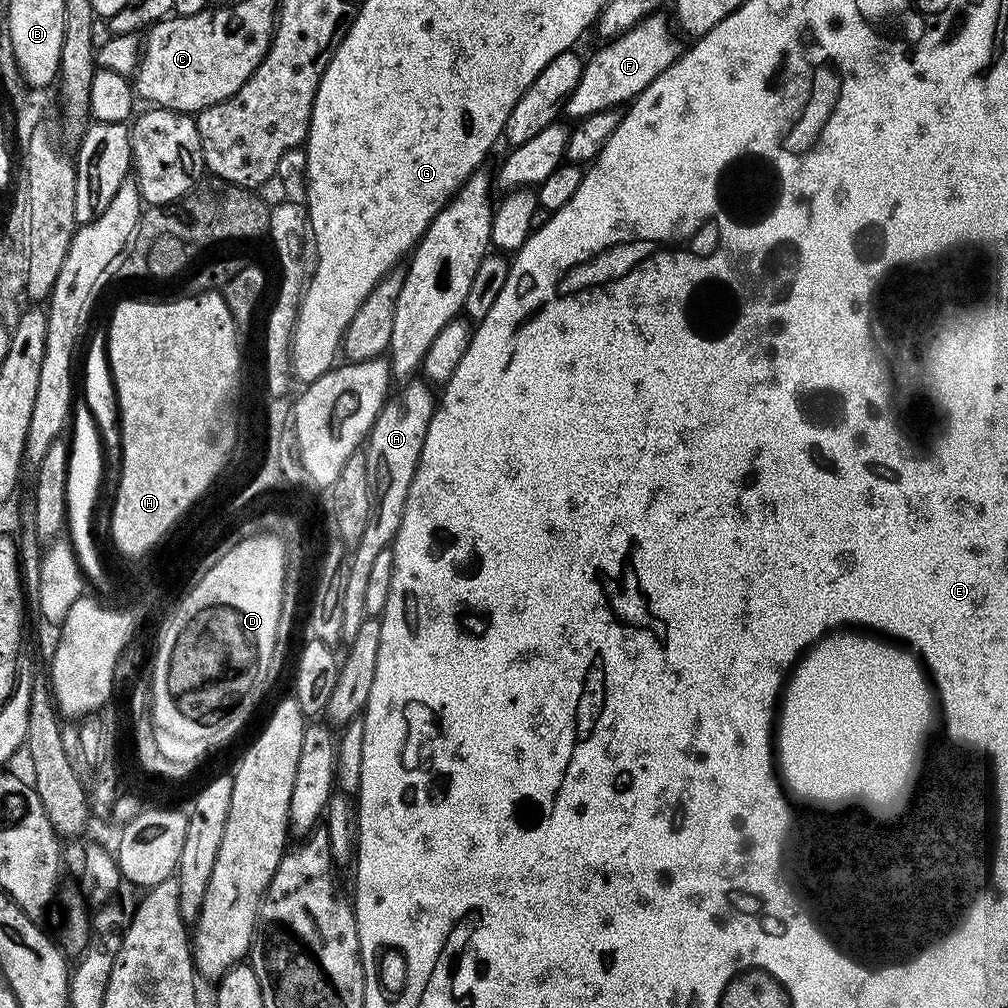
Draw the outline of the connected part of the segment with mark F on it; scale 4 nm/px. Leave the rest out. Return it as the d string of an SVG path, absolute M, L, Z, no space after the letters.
M660 15L645 16L631 30L611 39L605 43L608 44L605 48L598 49L592 57L584 60L582 78L578 78L578 86L574 86L574 94L570 94L566 105L567 115L572 115L573 121L627 105L644 92L660 72L665 72L671 64L676 63L682 45L676 41L677 33L669 17L667 16L667 20Z

